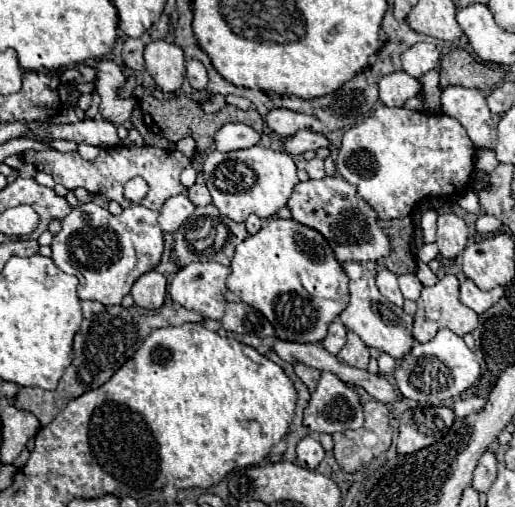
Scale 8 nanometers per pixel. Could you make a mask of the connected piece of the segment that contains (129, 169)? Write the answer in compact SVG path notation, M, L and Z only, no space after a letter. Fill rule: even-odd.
M107 147L99 153L99 157L95 161L83 161L81 155L77 151L73 153L59 153L59 151L25 151L23 159L27 163L37 165L39 171L45 171L49 175L53 175L55 183L61 183L67 189L77 189L83 187L87 189L91 195L103 195L107 199L113 199L117 203L121 203L123 207L129 205L129 201L123 199L123 185L125 181L133 179L135 175L143 177L149 183L149 193L143 197L141 205L145 205L147 209L159 211L159 207L165 203L165 199L185 193L185 187L181 185L181 171L185 169L187 163L191 163L191 159L185 159L183 153L179 151L165 151L165 149L157 149L157 147L139 147L139 149L125 149L125 147Z

